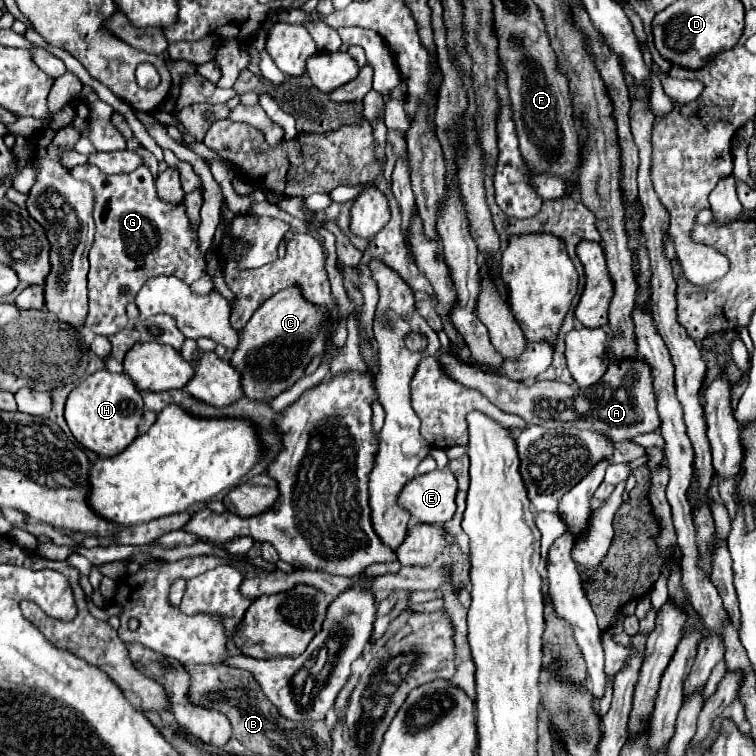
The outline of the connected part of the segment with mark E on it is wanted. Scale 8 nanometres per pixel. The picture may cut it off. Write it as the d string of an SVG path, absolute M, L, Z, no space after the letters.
M449 468L433 470L429 474L411 480L401 496L399 504L411 512L419 522L445 524L453 518L457 504L457 480Z

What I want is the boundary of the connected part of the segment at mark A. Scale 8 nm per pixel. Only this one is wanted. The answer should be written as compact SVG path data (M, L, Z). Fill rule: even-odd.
M445 352L439 362L443 364L443 370L457 382L469 386L469 388L477 388L483 396L487 396L495 406L499 406L503 412L509 412L509 414L517 414L521 416L527 424L539 424L539 426L545 426L549 424L549 428L559 428L559 426L565 426L567 422L575 428L581 428L581 430L593 430L593 432L605 432L607 436L611 436L615 442L621 442L621 440L629 440L637 434L643 434L643 432L653 432L661 426L661 420L659 420L659 414L657 414L657 398L655 398L655 392L653 392L653 378L651 378L651 368L649 364L641 358L641 360L625 360L625 362L619 362L619 364L609 364L607 372L603 374L603 378L593 384L591 388L583 390L579 386L569 386L569 384L561 384L561 382L535 382L535 380L525 380L525 382L515 382L515 380L509 380L505 376L495 376L495 374L487 374L475 366L471 366L467 360L461 360L457 358L455 354L451 352Z

